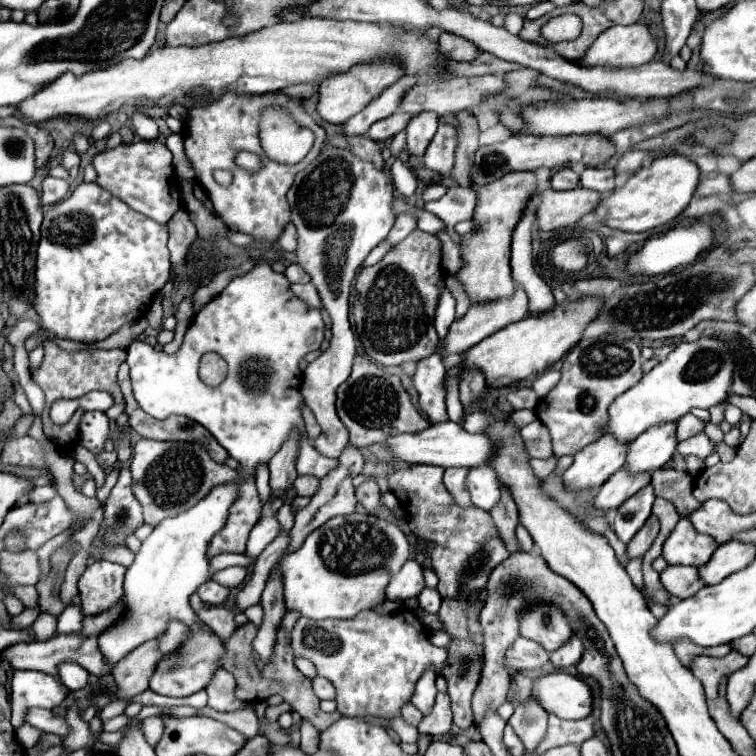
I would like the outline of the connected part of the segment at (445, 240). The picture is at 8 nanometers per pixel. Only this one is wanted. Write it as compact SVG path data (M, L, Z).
M440 231L436 233L436 237L440 239L442 243L442 267L448 275L454 275L460 267L462 267L462 259L460 259L460 247L458 243L446 233L446 231Z

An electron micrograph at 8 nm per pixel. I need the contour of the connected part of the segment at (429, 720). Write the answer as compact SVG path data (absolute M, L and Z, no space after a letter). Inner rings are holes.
M446 693L436 695L436 703L428 715L422 717L418 731L428 733L432 737L450 733L452 729L452 711L450 711L450 697Z

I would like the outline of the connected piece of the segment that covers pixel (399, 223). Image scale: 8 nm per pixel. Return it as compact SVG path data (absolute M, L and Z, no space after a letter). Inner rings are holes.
M398 215L398 217L396 217L396 223L394 223L394 229L388 233L386 241L390 241L392 247L394 247L394 245L398 245L406 235L410 235L414 229L416 229L416 221L414 221L410 215Z

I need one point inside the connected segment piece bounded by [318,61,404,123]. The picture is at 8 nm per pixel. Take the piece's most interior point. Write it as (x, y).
(342, 96)

